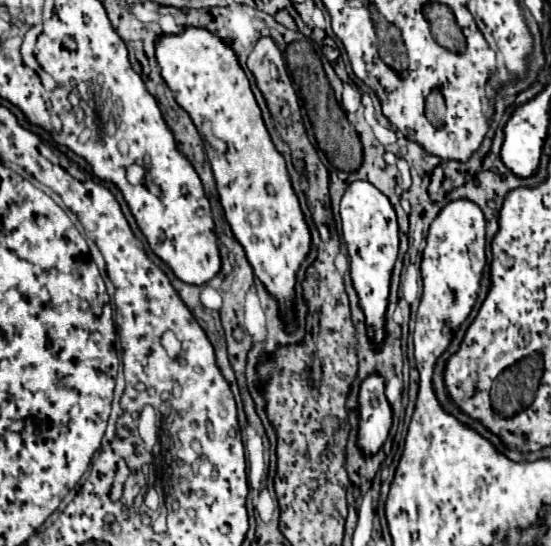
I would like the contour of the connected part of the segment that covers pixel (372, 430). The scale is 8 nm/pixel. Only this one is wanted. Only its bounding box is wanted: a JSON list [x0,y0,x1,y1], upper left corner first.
[358,375,392,455]

